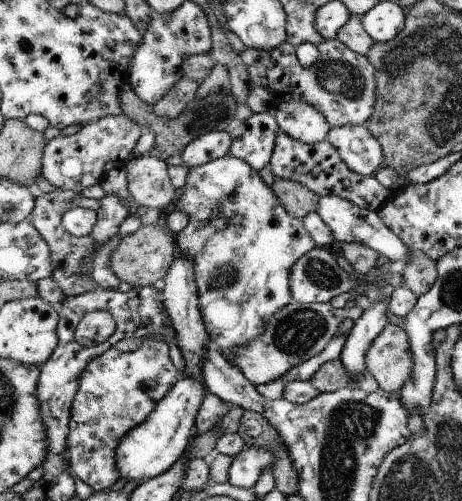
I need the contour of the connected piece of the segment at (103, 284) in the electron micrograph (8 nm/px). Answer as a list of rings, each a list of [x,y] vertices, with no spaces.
[[[118,234],[112,236],[107,242],[101,244],[94,253],[91,275],[92,279],[98,284],[97,286],[103,290],[118,290],[120,280],[111,270],[111,257],[117,245],[119,245],[120,239],[121,237]]]

